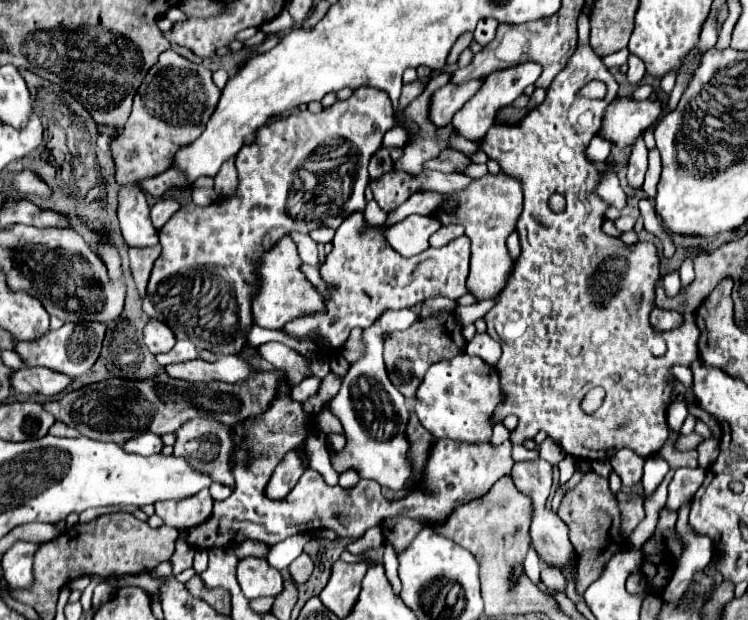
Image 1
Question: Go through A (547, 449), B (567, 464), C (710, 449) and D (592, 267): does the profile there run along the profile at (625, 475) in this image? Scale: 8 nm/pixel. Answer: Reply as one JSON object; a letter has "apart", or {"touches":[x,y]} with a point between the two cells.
{"A":"apart","B":"apart","C":"apart","D":{"touches":[629,449]}}

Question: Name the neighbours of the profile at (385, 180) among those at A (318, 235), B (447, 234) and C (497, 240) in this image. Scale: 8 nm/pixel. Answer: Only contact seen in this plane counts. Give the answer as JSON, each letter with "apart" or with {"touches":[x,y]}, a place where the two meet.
{"A":"apart","B":"apart","C":{"touches":[459,190]}}

